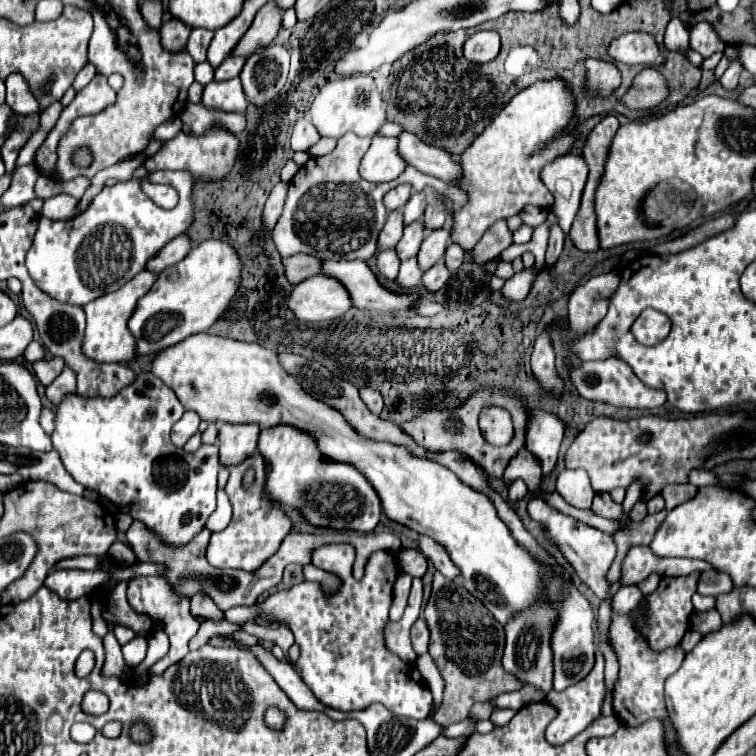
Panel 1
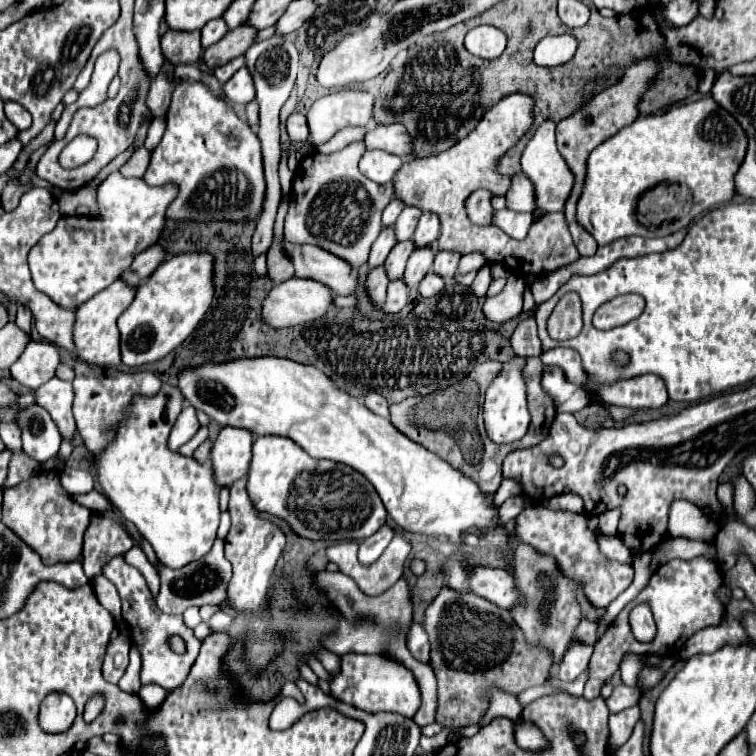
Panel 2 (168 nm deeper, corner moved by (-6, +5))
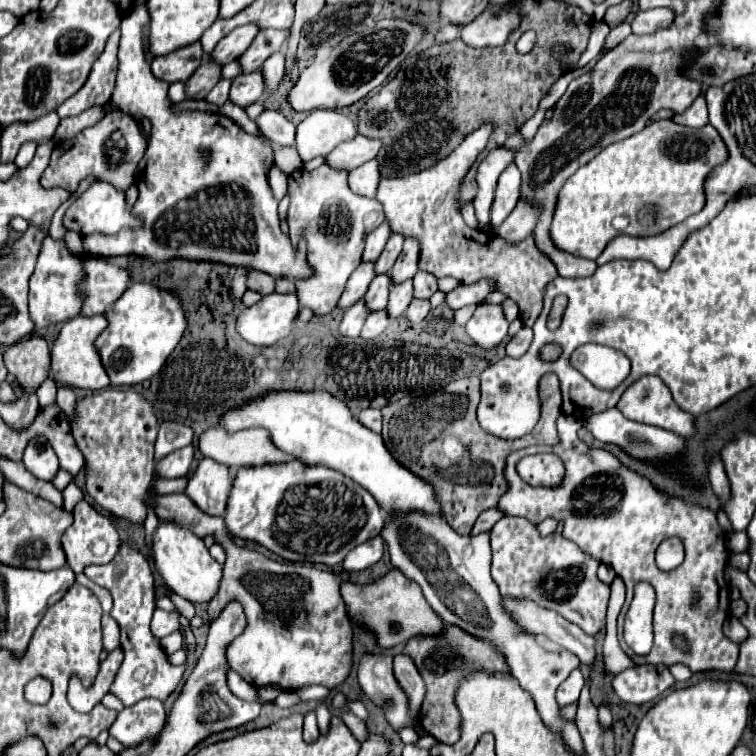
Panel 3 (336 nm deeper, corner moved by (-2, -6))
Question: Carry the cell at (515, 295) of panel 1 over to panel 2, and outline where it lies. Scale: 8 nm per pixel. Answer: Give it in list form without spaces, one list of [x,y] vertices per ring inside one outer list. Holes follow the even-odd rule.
[[[518,274],[508,276],[508,284],[498,296],[486,298],[484,314],[492,322],[506,322],[522,314],[522,294],[524,294],[524,278]]]

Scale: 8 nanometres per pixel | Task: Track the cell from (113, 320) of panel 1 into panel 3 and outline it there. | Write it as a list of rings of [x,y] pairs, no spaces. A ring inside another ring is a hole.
[[[94,315],[92,319],[74,317],[68,323],[64,323],[64,327],[60,329],[60,333],[52,345],[48,379],[56,381],[62,387],[72,387],[72,389],[100,391],[100,389],[110,387],[108,375],[104,375],[104,367],[100,367],[100,355],[96,355],[96,349],[92,347],[92,341],[104,327],[106,327],[104,315]]]

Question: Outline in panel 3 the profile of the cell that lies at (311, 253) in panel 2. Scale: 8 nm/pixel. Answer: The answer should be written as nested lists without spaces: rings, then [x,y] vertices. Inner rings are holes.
[[[136,3],[130,7],[128,15],[122,17],[122,25],[120,25],[120,31],[122,31],[122,37],[120,37],[120,49],[118,49],[118,77],[116,77],[116,89],[112,93],[112,103],[118,105],[124,113],[130,113],[130,115],[138,115],[138,117],[146,117],[150,123],[152,123],[152,129],[150,129],[150,137],[148,137],[148,149],[138,165],[138,171],[136,171],[136,185],[138,185],[138,201],[136,205],[132,207],[132,213],[142,221],[140,227],[122,227],[116,235],[112,237],[104,237],[104,235],[88,235],[84,237],[84,249],[88,255],[94,255],[94,257],[100,257],[100,259],[110,259],[110,257],[120,257],[120,255],[134,255],[134,257],[142,257],[142,259],[148,259],[152,263],[164,263],[164,261],[170,261],[170,259],[186,259],[186,261],[208,261],[208,263],[226,263],[230,267],[246,267],[246,269],[256,269],[256,271],[262,271],[262,273],[268,273],[272,277],[278,277],[278,275],[284,275],[288,279],[302,279],[304,275],[308,275],[308,263],[304,259],[304,249],[306,245],[298,245],[298,251],[292,249],[290,245],[290,239],[280,231],[280,221],[278,221],[278,201],[272,197],[272,189],[268,185],[268,169],[274,161],[272,157],[272,143],[270,139],[266,137],[258,137],[258,135],[250,135],[246,133],[242,127],[238,127],[232,119],[224,117],[222,113],[202,113],[202,111],[178,111],[174,113],[170,109],[170,101],[168,101],[168,83],[160,83],[160,79],[156,79],[150,71],[150,63],[148,63],[148,57],[146,57],[146,51],[144,51],[144,43],[142,43],[142,31],[144,27],[148,25],[148,9],[144,7],[144,3]],[[204,151],[210,151],[210,159],[204,159],[202,153]]]

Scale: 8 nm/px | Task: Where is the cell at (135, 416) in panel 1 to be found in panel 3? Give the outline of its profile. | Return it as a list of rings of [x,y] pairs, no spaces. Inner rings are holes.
[[[160,523],[160,527],[154,533],[154,565],[164,583],[174,593],[192,603],[210,603],[220,589],[222,565],[218,565],[210,557],[200,537],[192,535],[188,529],[178,527],[174,523]]]

